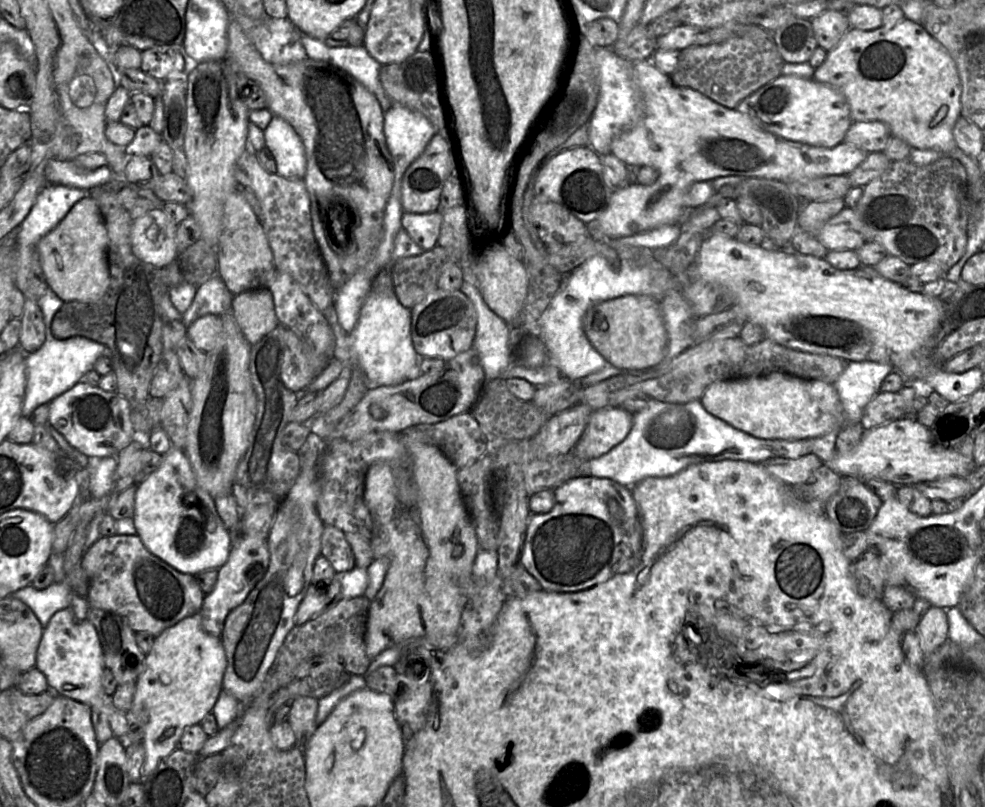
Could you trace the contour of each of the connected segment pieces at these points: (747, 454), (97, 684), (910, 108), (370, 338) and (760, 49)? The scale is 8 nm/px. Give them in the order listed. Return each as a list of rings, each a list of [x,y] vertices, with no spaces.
[[[650,398],[645,408],[633,413],[633,425],[627,437],[607,454],[586,461],[581,467],[581,477],[609,478],[631,487],[645,478],[673,476],[690,465],[703,462],[739,460],[763,463],[771,458],[796,459],[810,453],[811,444],[805,440],[761,439],[740,431],[708,412],[700,400],[669,403]]]
[[[70,607],[54,613],[43,628],[35,667],[45,675],[51,691],[89,707],[97,707],[107,716],[116,738],[126,734],[129,729],[129,715],[114,706],[112,696],[106,694],[103,688],[103,652],[97,631],[88,619],[78,620]]]
[[[904,18],[893,28],[884,25],[874,30],[849,28],[841,41],[827,52],[824,62],[814,71],[813,78],[844,95],[853,122],[881,121],[887,125],[892,136],[913,148],[944,154],[958,148],[953,129],[961,116],[961,80],[948,50],[922,24]]]
[[[401,228],[397,233],[391,261],[374,277],[369,293],[361,307],[359,318],[353,329],[352,348],[359,368],[369,389],[378,386],[400,384],[409,379],[411,370],[418,365],[421,358],[415,351],[411,337],[411,309],[404,307],[398,300],[391,274],[391,266],[399,259],[419,255],[425,252]]]
[[[753,26],[744,36],[680,50],[678,64],[669,75],[676,85],[692,88],[713,101],[736,108],[741,100],[782,74],[785,64],[771,31]]]

